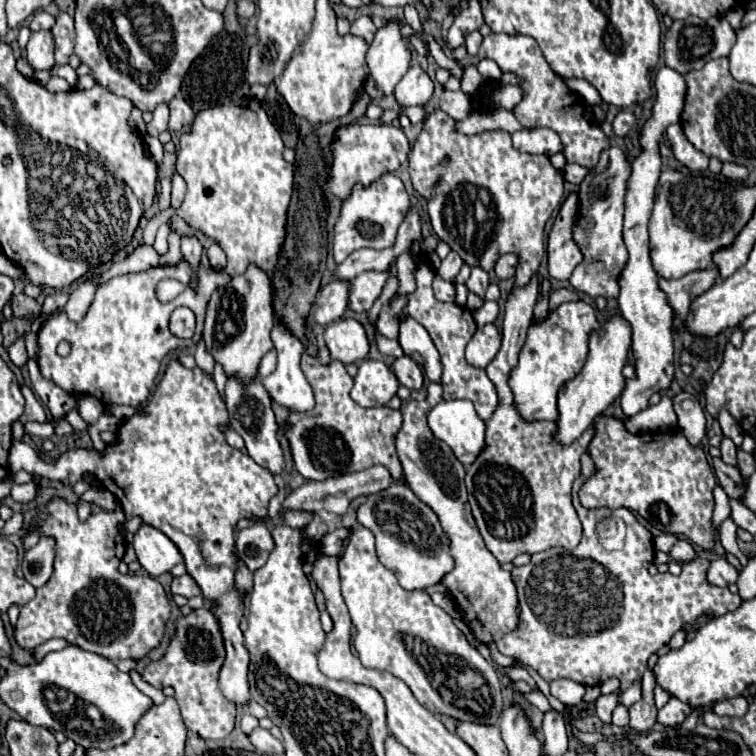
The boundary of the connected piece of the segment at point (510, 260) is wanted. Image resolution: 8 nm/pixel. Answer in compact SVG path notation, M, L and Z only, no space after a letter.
M506 253L506 255L502 255L502 257L498 259L498 263L496 263L496 277L498 277L498 279L510 279L510 277L514 277L516 265L518 265L516 253Z

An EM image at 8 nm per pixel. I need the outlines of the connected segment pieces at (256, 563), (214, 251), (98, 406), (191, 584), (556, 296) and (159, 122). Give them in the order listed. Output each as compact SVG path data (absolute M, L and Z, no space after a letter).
M262 523L246 527L238 533L236 551L238 551L238 557L244 561L244 565L250 571L260 569L266 563L272 549L274 549L272 535L266 529L266 525L262 525Z
M212 243L208 247L208 259L210 259L210 263L212 263L214 269L222 269L226 265L226 253L216 243Z
M84 397L80 401L80 415L86 423L96 423L98 417L102 415L104 405L100 401L96 401L96 397Z
M182 575L182 577L174 577L172 581L172 595L184 595L186 599L200 595L200 587L196 585L196 581L190 575Z
M556 289L556 291L550 295L550 309L556 309L560 303L576 301L576 299L578 299L576 291L570 291L570 289Z
M168 104L159 105L152 114L152 120L146 125L146 136L158 137L161 132L167 130L170 117Z

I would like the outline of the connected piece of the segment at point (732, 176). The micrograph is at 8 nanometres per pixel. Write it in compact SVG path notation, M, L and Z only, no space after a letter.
M724 163L724 167L722 167L722 175L726 175L728 181L738 183L738 181L746 181L746 179L748 179L748 169L742 167L742 165Z

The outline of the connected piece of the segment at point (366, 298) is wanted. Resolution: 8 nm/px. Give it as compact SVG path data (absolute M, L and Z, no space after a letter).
M384 271L384 273L360 273L358 277L354 277L350 281L350 289L352 289L348 299L350 309L356 313L370 311L372 303L380 297L390 275L392 275L390 271Z

